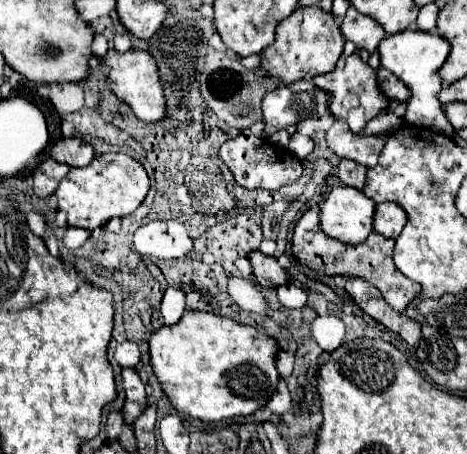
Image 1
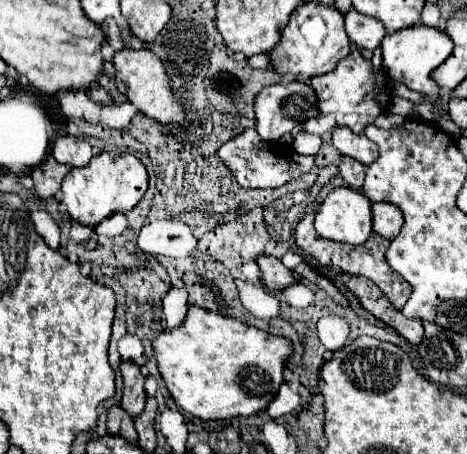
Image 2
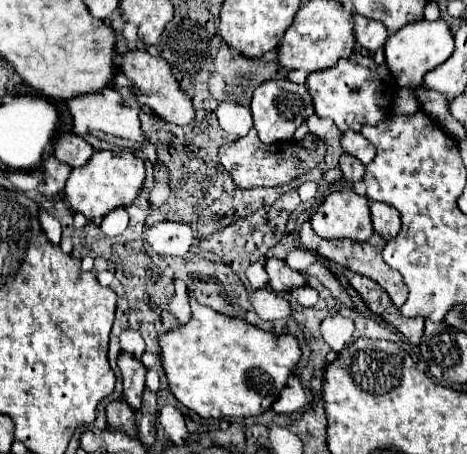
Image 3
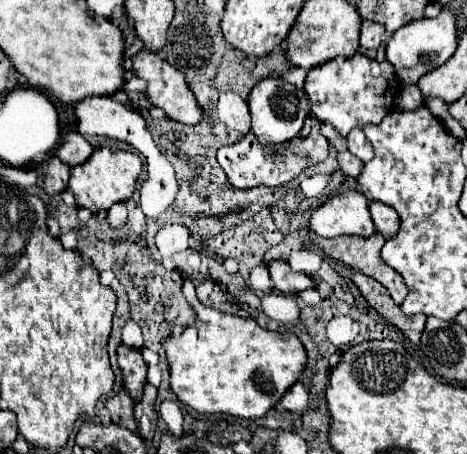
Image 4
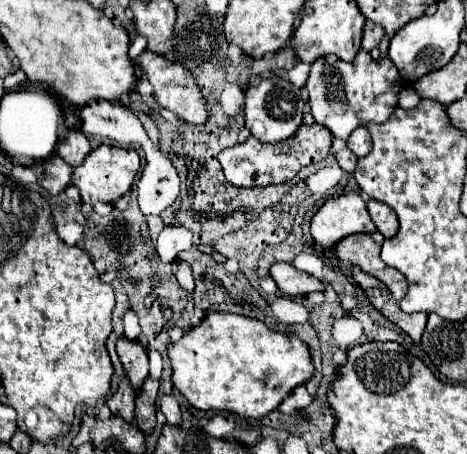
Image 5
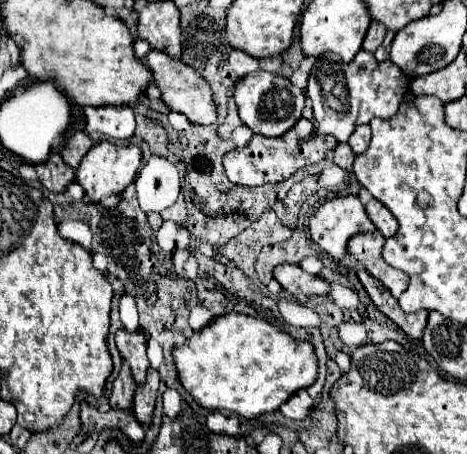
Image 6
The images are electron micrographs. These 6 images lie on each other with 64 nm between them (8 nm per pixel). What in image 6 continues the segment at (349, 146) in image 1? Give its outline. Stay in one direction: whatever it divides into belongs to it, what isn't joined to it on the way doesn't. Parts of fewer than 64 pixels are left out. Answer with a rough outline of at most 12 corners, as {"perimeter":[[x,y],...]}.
{"perimeter":[[370,126],[352,132],[348,146],[362,154],[370,144]]}

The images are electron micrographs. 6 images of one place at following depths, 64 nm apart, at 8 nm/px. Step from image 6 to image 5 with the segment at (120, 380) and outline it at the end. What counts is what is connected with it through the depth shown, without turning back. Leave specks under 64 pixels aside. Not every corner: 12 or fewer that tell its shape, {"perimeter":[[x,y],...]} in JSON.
{"perimeter":[[124,376],[106,404],[114,416],[134,422],[134,394]]}

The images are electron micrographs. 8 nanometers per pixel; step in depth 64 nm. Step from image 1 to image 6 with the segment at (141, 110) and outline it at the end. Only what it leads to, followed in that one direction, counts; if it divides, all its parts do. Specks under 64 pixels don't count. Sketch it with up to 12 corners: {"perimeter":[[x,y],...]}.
{"perimeter":[[150,50],[146,64],[170,110],[194,124],[216,122],[206,80]]}

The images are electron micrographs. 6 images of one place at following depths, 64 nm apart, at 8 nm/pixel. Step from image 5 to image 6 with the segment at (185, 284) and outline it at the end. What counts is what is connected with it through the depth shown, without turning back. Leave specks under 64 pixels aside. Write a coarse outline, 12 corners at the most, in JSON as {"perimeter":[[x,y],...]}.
{"perimeter":[[176,250],[172,254],[176,274],[188,282],[184,270],[188,250]]}

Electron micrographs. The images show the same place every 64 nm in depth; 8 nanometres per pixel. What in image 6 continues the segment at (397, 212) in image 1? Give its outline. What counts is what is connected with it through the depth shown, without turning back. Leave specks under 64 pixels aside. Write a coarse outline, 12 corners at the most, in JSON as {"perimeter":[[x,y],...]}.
{"perimeter":[[382,202],[366,204],[370,220],[386,238],[398,230],[396,218]]}

